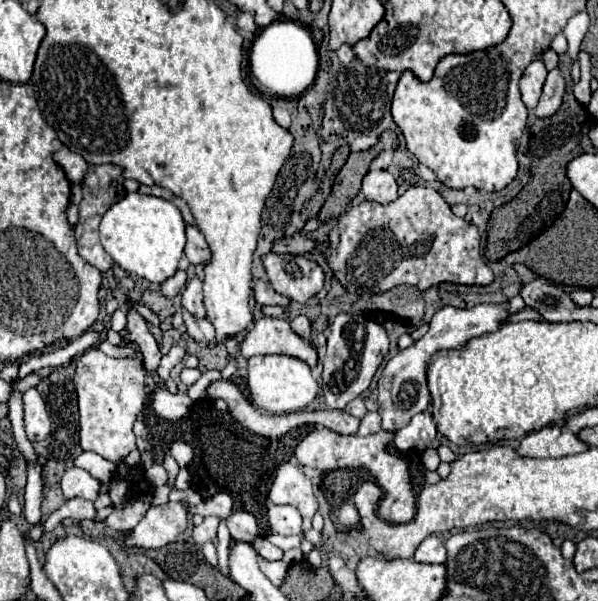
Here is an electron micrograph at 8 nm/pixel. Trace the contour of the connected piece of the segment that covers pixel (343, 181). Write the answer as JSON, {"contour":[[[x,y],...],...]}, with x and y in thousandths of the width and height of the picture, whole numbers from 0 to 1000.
{"contour":[[[644,218],[634,228],[634,238],[614,251],[600,251],[600,255],[587,255],[580,271],[574,275],[574,281],[567,285],[567,291],[560,295],[557,304],[557,318],[550,324],[550,331],[543,334],[543,341],[533,351],[533,368],[547,368],[547,364],[564,364],[580,344],[584,338],[597,328],[600,314],[604,314],[604,301],[617,285],[620,268],[640,251],[640,248],[664,248],[664,225],[657,218]]]}

